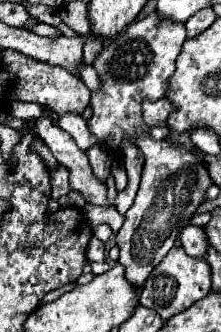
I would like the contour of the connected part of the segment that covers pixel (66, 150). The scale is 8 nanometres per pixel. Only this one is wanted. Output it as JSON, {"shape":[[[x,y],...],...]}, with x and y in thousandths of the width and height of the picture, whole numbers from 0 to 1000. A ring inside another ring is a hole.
{"shape":[[[226,325],[208,328],[208,340],[154,364],[163,410],[190,416],[199,434],[235,452],[244,476],[308,506],[326,572],[362,578],[398,614],[489,620],[489,560],[425,530],[398,470],[326,428],[326,416],[308,416],[308,404],[290,404],[281,386],[235,380],[226,334]]]}

